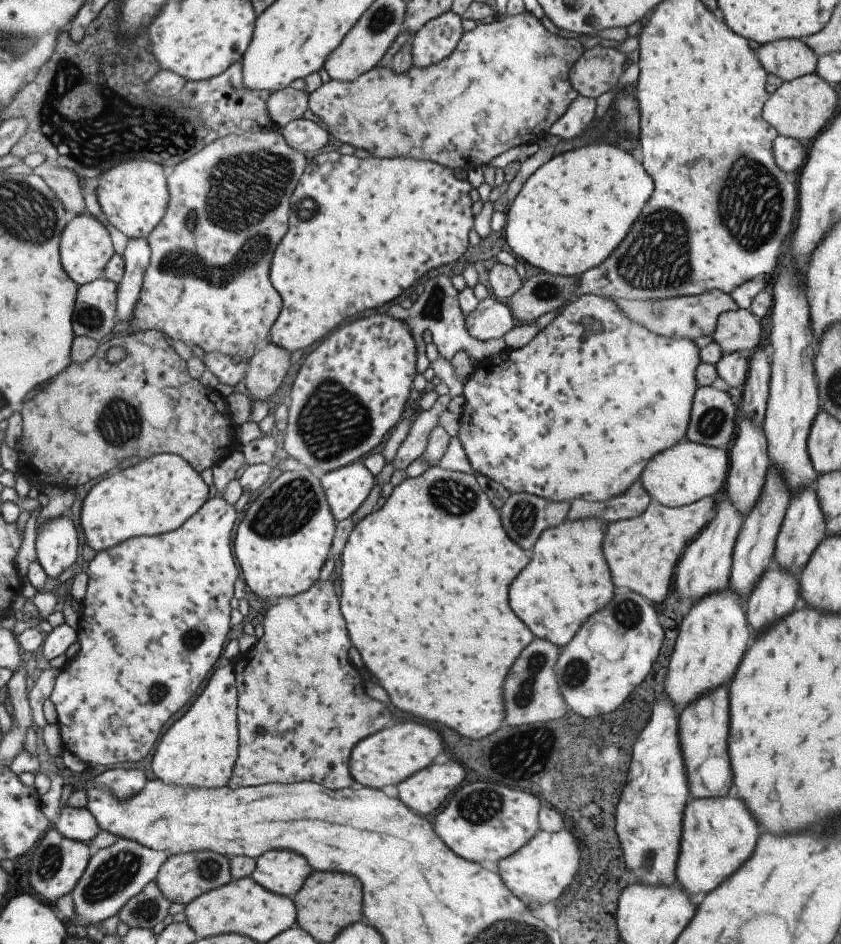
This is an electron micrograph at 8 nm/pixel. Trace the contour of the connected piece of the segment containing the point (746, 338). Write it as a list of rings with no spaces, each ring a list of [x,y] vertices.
[[[738,309],[719,314],[711,338],[723,354],[737,353],[738,350],[753,352],[759,344],[762,331],[758,319],[748,309]]]

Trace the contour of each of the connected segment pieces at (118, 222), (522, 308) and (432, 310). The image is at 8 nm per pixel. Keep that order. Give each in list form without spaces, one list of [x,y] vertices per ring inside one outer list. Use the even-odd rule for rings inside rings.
[[[131,159],[111,166],[97,178],[97,204],[108,224],[129,238],[147,238],[161,222],[169,202],[166,170],[155,162]]]
[[[537,272],[523,281],[519,290],[509,298],[509,310],[513,318],[519,322],[533,324],[539,316],[551,310],[560,310],[565,304],[573,299],[573,286],[577,282],[577,277],[555,276],[545,272]]]
[[[438,274],[428,278],[423,283],[423,292],[418,294],[417,300],[411,308],[403,310],[403,314],[397,314],[397,304],[389,306],[384,314],[387,314],[389,318],[403,322],[409,328],[413,340],[417,342],[417,348],[419,348],[419,334],[423,334],[427,330],[431,334],[431,343],[437,348],[439,357],[445,358],[445,360],[452,360],[457,352],[463,350],[468,358],[482,362],[491,360],[493,356],[497,356],[506,350],[505,342],[502,339],[482,343],[475,338],[471,338],[465,330],[464,317],[459,309],[459,304],[457,304],[457,294],[459,292],[451,284],[451,278]]]

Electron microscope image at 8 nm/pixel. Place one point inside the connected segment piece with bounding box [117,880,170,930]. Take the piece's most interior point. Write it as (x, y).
(148, 907)

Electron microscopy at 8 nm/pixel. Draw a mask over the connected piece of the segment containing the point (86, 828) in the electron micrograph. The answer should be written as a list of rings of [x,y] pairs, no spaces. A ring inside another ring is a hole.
[[[63,806],[60,810],[59,818],[52,825],[63,838],[75,840],[75,842],[89,843],[95,838],[99,828],[91,814],[84,808],[71,808]]]

